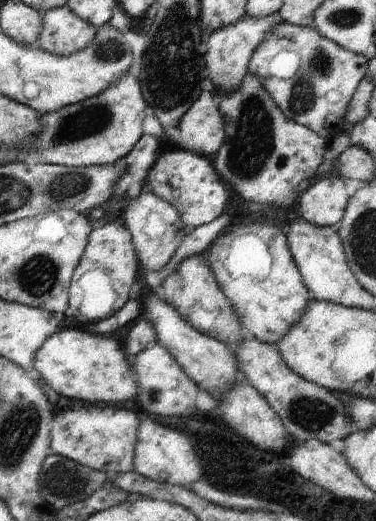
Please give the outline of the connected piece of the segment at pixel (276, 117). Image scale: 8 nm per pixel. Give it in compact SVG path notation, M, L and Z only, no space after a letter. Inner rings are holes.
M247 74L241 87L235 93L218 93L212 89L217 99L217 106L225 123L225 139L222 147L211 158L213 169L230 187L231 192L239 195L246 202L261 205L283 205L291 202L292 196L298 192L297 187L304 181L315 177L317 169L325 161L324 155L330 139L321 137L311 129L297 122L288 120L281 109L273 103L269 93L259 79Z

